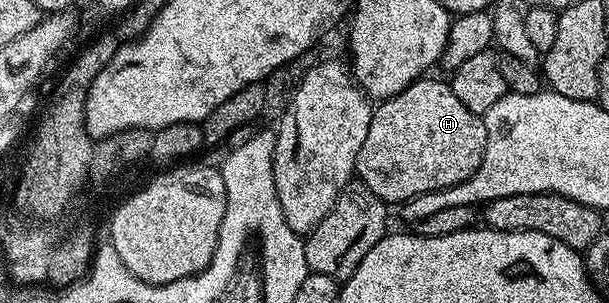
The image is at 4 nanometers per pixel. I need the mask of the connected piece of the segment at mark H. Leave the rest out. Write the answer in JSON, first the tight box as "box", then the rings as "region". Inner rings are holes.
{"box":[355,78,487,206],"region":[[[431,78],[415,80],[405,90],[382,101],[372,111],[369,134],[365,134],[361,154],[357,154],[355,176],[365,186],[369,186],[369,190],[373,190],[377,198],[391,206],[399,206],[412,200],[414,196],[445,190],[465,182],[477,171],[485,158],[487,131],[482,115],[461,103],[446,79],[427,79]]]}

